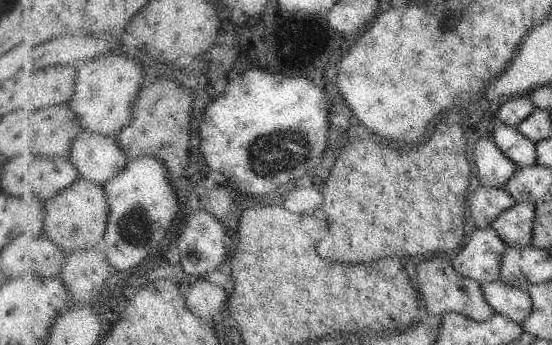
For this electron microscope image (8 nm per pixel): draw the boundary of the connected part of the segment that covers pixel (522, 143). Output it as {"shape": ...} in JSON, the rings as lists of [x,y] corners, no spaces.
{"shape":[[[501,125],[490,138],[518,168],[531,167],[536,162],[536,145],[517,128]]]}

